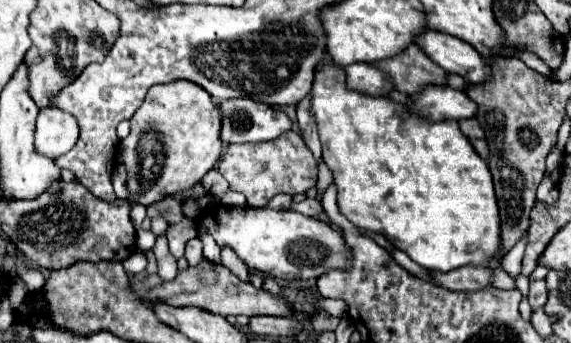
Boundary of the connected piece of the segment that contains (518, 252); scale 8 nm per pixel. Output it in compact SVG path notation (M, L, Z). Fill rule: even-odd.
M522 239L522 243L516 243L514 249L512 249L508 255L504 255L504 259L502 259L502 267L504 267L504 271L506 271L512 279L516 279L516 277L520 275L524 247L526 247L526 239Z

